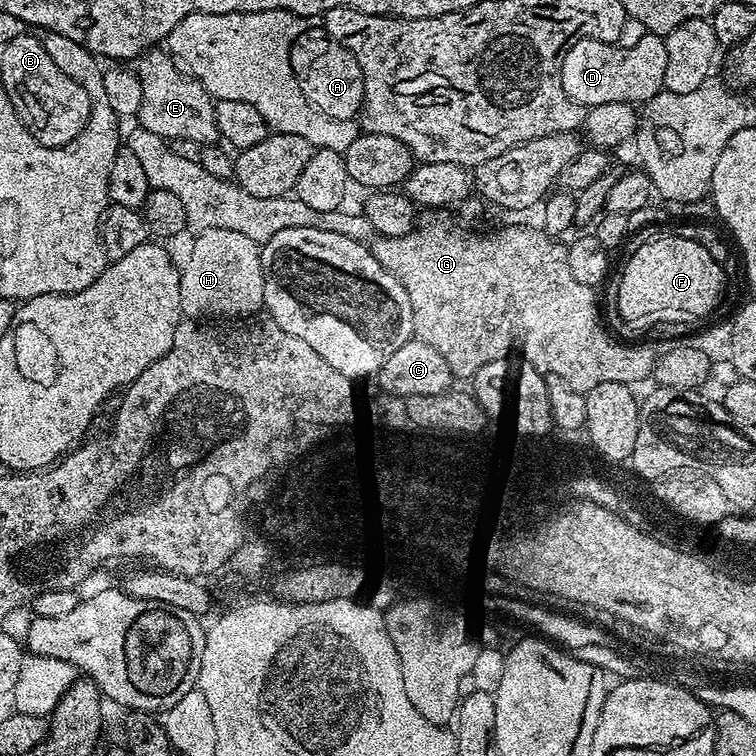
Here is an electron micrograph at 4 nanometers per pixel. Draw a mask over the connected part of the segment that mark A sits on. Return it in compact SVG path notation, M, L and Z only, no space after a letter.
M307 27L295 40L291 48L291 69L309 104L327 117L348 121L359 115L364 102L364 75L353 59L352 52L344 44L331 39L323 27Z

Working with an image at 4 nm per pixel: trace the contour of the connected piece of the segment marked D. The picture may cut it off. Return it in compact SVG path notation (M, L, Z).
M644 32L632 46L580 39L568 48L560 64L560 81L570 99L583 108L606 104L645 104L662 89L666 46L659 33Z

